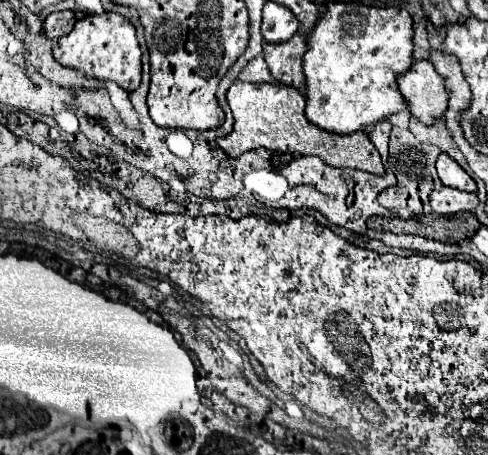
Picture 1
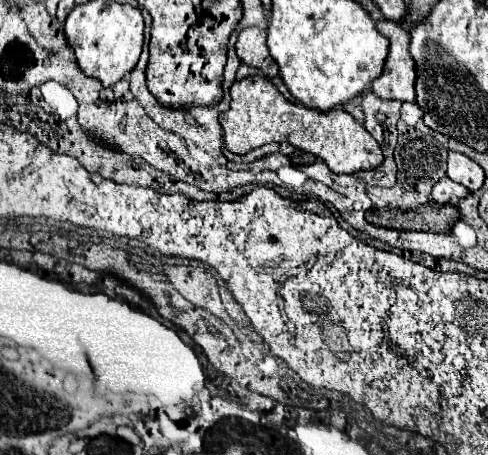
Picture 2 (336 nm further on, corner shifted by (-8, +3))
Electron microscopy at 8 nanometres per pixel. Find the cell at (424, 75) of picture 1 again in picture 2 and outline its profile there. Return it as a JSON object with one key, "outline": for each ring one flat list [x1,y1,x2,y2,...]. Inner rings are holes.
{"outline":[[384,19,376,23,376,29,388,37,390,49,384,63,382,75,372,81,370,91,382,99,398,99,398,101,414,101,414,83,416,83,416,67,408,51,410,35,396,23]]}

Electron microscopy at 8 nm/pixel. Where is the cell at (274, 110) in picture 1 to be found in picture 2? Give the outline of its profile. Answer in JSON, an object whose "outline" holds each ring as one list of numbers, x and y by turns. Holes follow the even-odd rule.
{"outline":[[262,75,234,81,230,87,230,109,218,117,224,129,224,145,236,155,244,155,266,143,290,143,326,161,334,173,356,173,376,169,384,155,376,139,344,109,320,113,304,105,288,103,280,91]]}

